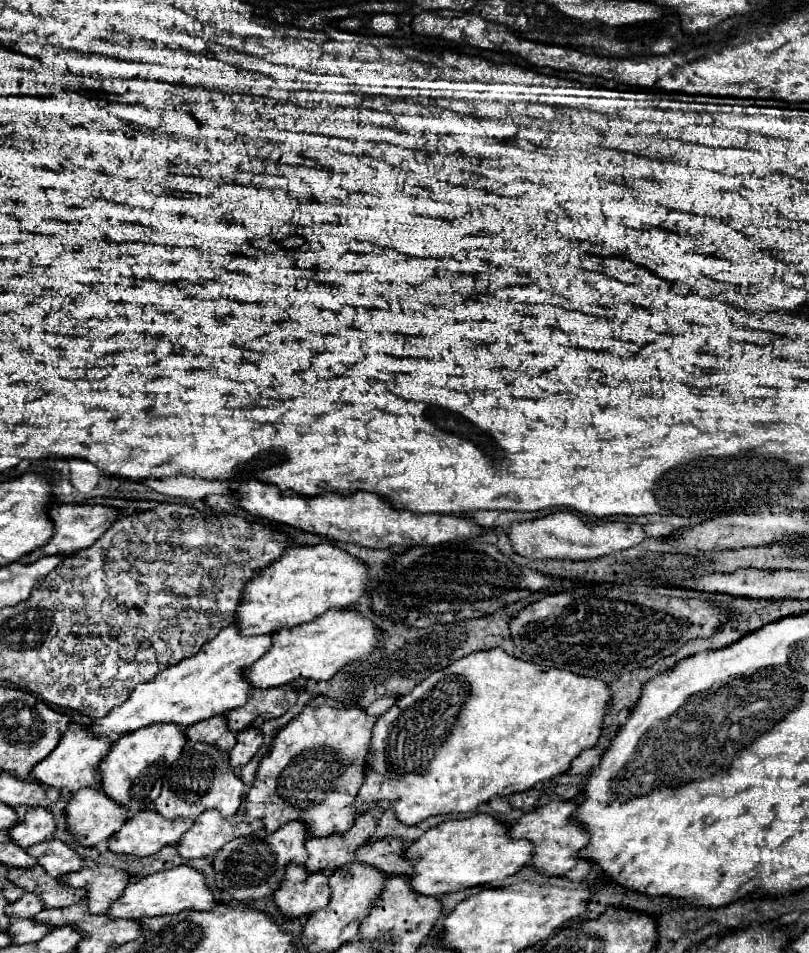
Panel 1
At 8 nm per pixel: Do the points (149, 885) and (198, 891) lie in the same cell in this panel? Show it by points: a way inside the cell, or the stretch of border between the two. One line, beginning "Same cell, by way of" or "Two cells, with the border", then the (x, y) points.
Same cell, by way of (174, 889)

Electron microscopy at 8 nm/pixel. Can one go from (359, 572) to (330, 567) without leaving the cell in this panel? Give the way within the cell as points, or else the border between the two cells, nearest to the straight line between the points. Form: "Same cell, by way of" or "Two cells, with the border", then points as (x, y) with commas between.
Same cell, by way of (345, 571)

